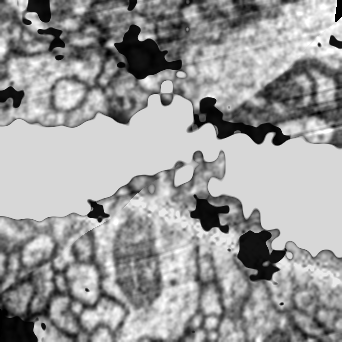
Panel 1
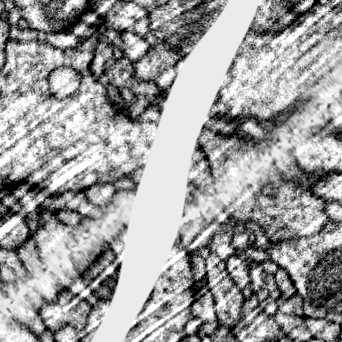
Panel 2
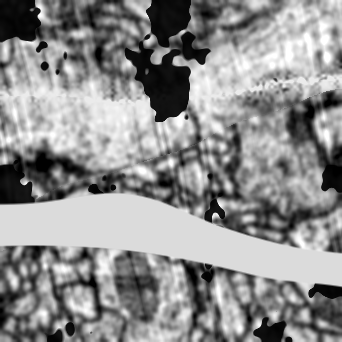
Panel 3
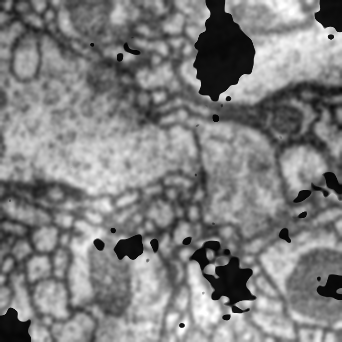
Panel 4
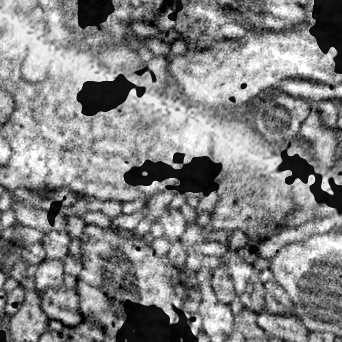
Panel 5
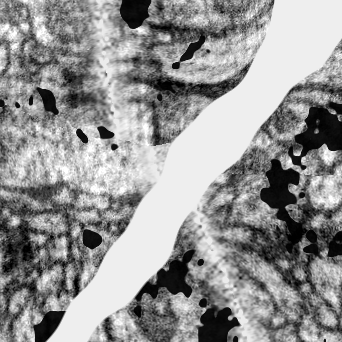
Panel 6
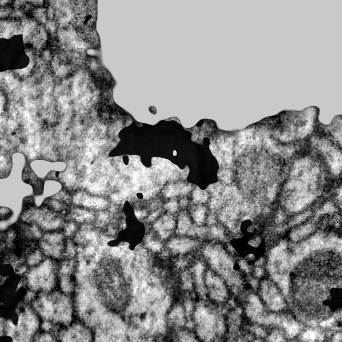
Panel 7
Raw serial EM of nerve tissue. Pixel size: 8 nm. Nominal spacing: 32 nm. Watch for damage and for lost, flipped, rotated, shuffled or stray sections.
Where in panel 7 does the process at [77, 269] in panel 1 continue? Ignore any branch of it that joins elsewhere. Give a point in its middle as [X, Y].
[54, 307]

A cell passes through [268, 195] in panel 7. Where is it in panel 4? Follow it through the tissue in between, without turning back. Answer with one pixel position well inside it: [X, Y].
[241, 171]

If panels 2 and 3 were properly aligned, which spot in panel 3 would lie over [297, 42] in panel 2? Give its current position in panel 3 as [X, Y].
[267, 22]

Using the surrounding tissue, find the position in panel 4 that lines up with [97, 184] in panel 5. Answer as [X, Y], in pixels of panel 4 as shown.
[87, 180]

